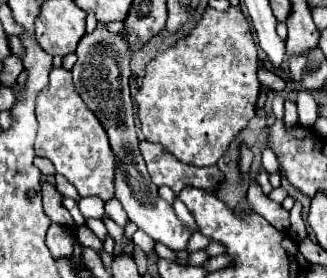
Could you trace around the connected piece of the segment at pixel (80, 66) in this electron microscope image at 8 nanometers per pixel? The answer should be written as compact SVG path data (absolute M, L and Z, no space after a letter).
M97 23L91 35L83 35L77 47L77 63L73 65L73 83L87 103L87 107L97 115L103 123L111 149L117 157L117 181L115 181L115 197L123 203L129 219L141 227L153 241L167 245L173 251L187 251L187 243L193 235L185 223L179 221L173 207L159 197L157 185L149 179L145 161L139 153L139 141L135 135L133 123L133 101L129 95L129 61L131 49L121 33L109 33L103 23Z

